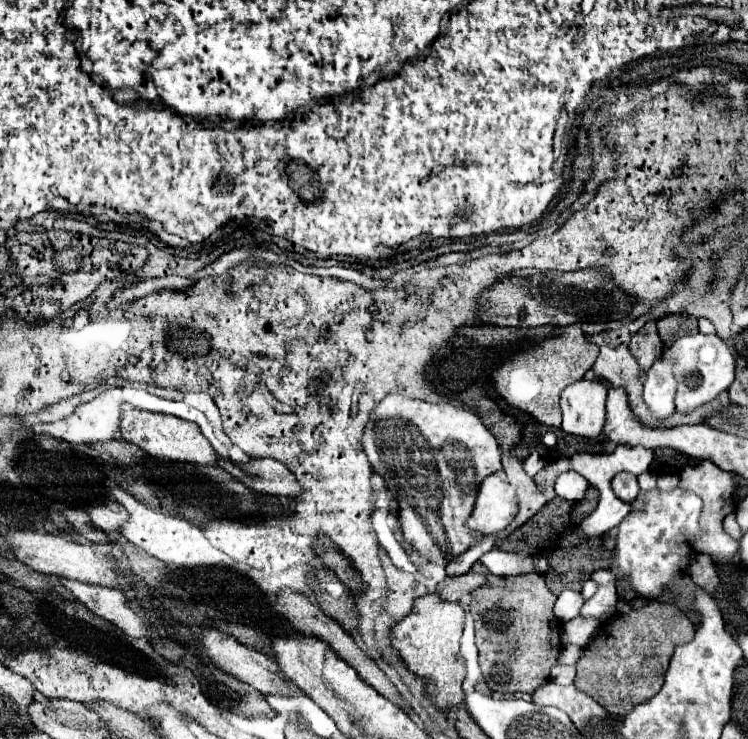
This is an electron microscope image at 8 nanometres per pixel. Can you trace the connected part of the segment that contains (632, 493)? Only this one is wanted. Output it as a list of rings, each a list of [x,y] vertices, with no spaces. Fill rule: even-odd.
[[[620,472],[620,474],[616,474],[614,480],[612,480],[612,490],[614,490],[614,494],[616,494],[620,500],[624,500],[624,502],[628,502],[628,504],[634,502],[636,496],[638,496],[638,492],[640,492],[636,476],[630,474],[630,472]]]

